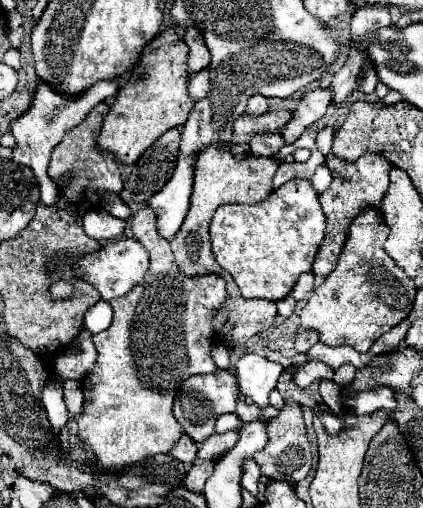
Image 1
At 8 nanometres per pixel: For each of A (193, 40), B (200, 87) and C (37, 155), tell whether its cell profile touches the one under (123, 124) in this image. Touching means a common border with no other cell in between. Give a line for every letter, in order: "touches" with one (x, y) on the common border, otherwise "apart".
A: touches (187, 55)
B: touches (188, 91)
C: touches (118, 89)

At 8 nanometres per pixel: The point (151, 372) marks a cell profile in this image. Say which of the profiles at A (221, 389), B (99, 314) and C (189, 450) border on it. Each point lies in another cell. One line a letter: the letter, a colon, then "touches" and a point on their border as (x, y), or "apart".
A: touches (177, 392)
B: touches (111, 322)
C: touches (177, 442)

